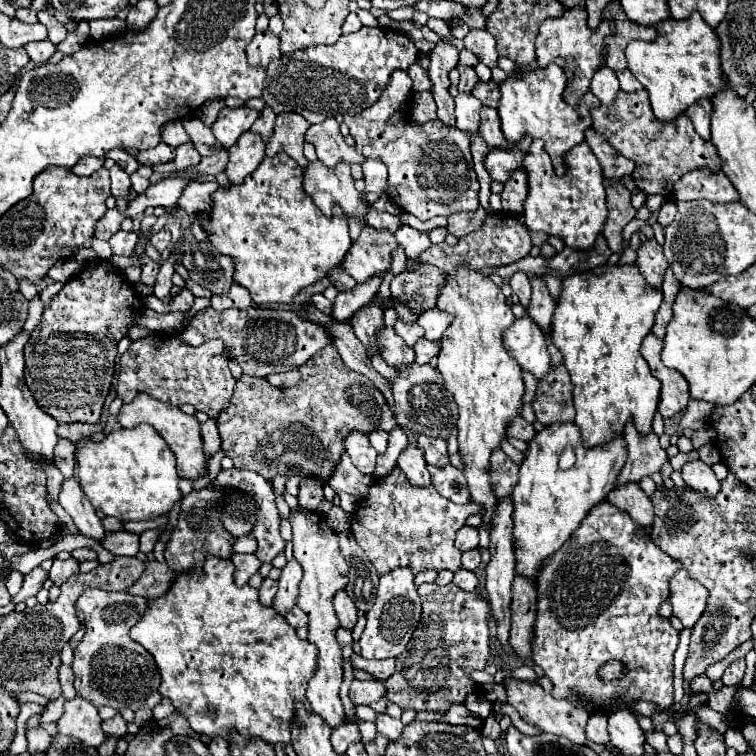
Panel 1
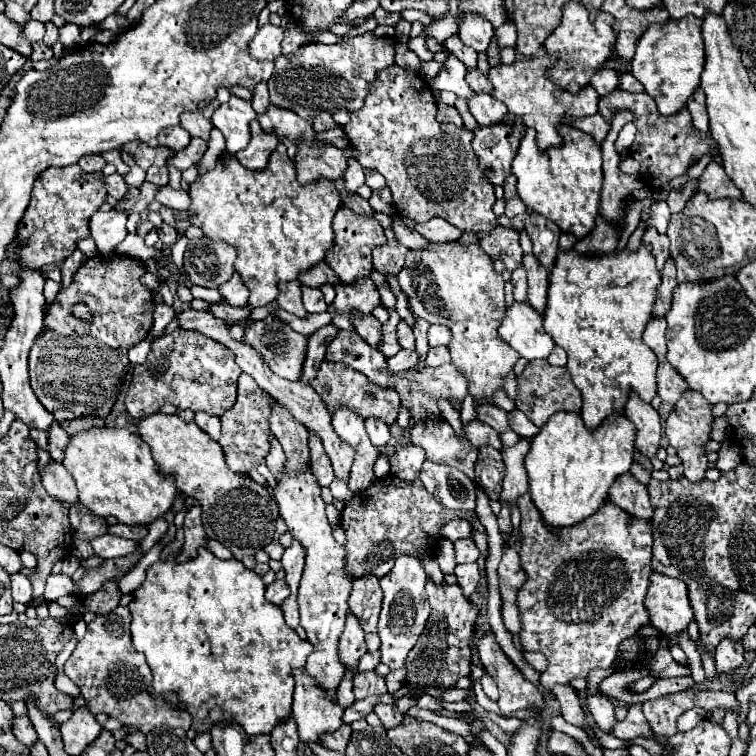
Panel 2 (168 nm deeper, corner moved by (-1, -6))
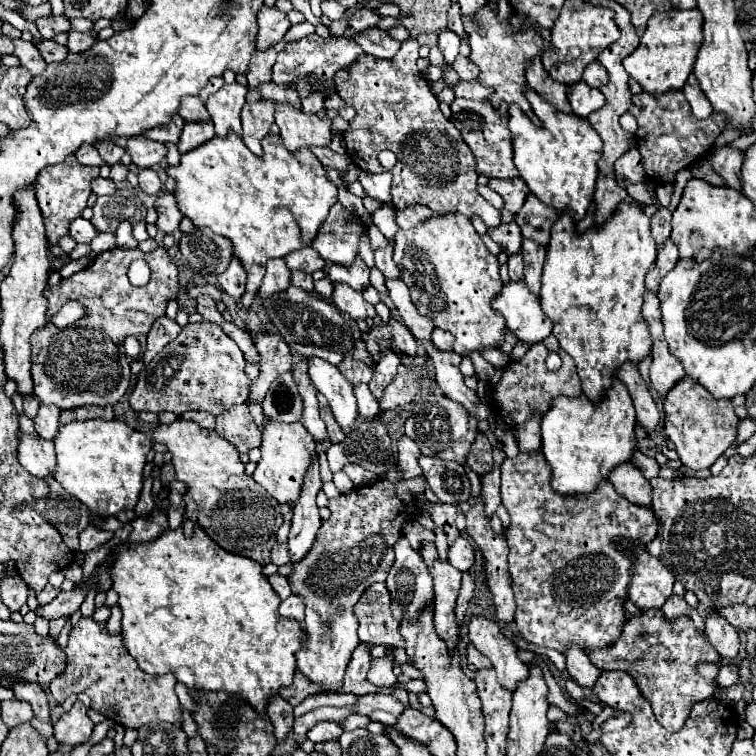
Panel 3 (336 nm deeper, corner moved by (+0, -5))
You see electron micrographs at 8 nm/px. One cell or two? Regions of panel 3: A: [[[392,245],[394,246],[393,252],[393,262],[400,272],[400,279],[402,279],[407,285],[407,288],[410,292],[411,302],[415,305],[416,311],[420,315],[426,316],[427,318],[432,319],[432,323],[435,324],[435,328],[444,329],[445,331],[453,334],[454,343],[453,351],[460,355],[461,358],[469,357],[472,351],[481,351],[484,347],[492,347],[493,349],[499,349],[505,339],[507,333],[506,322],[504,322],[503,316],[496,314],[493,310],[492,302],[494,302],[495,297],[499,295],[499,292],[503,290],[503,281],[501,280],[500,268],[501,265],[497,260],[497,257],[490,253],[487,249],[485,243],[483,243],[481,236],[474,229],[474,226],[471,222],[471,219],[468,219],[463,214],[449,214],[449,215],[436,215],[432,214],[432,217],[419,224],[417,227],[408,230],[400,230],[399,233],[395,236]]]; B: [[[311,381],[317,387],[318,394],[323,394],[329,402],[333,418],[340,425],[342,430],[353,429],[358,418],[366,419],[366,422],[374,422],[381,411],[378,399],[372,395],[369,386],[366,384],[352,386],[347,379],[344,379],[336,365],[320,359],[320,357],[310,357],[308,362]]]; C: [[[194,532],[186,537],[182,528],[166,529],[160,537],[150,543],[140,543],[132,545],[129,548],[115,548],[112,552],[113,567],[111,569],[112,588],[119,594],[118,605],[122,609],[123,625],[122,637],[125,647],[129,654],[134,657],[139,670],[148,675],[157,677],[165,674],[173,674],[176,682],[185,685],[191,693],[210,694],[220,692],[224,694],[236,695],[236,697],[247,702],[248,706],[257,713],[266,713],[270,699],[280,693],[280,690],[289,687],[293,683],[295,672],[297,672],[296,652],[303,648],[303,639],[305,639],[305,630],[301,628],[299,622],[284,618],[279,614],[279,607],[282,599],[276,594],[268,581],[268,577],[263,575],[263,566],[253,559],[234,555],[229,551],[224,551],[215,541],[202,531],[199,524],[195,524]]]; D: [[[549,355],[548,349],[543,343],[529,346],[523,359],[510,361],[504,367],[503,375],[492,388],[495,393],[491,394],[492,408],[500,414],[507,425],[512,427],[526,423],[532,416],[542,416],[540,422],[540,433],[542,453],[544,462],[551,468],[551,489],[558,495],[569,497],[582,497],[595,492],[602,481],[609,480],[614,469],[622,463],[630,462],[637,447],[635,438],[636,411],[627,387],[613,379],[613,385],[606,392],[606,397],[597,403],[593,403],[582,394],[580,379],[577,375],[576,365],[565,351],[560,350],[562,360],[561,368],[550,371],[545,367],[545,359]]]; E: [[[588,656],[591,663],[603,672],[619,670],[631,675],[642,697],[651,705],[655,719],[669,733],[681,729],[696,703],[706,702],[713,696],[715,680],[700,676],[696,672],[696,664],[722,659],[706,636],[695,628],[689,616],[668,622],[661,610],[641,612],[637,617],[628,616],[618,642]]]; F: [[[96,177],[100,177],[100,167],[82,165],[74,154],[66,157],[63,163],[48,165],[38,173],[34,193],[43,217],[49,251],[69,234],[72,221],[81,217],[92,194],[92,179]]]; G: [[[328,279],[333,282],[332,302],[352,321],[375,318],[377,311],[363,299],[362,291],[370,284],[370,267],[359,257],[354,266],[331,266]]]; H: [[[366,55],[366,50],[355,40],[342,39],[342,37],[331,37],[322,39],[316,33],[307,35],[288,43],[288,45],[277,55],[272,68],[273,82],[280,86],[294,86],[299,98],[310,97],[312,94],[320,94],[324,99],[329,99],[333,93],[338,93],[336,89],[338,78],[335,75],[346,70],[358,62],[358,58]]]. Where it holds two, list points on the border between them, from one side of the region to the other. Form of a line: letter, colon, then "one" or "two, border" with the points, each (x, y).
A: one
B: two, border (354, 386), (353, 394), (360, 417)
C: one
D: two, border (581, 394), (578, 396), (560, 395), (556, 397), (550, 403), (546, 412), (541, 415)
E: one
F: one
G: two, border (333, 283), (346, 283), (361, 292)
H: one

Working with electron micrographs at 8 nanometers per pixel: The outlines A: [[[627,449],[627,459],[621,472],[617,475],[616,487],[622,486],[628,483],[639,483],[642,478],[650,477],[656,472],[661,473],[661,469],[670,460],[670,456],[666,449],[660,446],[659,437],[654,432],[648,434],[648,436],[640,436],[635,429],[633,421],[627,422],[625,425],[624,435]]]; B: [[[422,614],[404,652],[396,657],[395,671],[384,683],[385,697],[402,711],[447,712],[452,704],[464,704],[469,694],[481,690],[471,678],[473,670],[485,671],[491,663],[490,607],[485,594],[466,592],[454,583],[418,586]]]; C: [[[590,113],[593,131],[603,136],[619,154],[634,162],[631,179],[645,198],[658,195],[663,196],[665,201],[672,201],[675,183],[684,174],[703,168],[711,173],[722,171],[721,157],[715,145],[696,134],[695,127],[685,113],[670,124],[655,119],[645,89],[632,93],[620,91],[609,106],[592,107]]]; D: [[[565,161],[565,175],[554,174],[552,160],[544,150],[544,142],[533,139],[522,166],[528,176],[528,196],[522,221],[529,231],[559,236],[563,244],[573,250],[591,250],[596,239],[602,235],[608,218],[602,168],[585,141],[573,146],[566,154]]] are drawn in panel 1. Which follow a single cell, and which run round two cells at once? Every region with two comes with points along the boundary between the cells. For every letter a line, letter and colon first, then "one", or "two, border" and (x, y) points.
A: one
B: one
C: one
D: one

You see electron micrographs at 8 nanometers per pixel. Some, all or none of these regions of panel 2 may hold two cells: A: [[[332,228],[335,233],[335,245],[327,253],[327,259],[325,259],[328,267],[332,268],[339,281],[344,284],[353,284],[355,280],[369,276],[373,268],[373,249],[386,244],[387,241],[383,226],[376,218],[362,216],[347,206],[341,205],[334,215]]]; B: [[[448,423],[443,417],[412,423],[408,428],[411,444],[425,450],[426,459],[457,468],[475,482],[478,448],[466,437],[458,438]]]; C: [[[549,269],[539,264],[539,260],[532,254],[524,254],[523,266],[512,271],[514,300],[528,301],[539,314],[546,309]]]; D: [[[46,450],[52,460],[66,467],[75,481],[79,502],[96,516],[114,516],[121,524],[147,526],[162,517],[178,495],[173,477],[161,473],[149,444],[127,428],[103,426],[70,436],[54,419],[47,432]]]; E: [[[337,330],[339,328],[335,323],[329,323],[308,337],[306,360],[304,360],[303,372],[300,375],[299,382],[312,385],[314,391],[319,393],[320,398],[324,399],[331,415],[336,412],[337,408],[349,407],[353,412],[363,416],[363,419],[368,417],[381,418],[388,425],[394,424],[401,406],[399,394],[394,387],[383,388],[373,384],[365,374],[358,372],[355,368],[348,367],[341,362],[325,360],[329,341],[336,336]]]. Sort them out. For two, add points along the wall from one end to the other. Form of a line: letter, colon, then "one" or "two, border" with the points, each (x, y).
A: one
B: one
C: two, border (523, 264), (526, 272), (527, 300)
D: two, border (70, 436), (63, 450), (61, 462)
E: two, border (324, 359), (320, 363), (316, 376), (311, 382), (312, 384)

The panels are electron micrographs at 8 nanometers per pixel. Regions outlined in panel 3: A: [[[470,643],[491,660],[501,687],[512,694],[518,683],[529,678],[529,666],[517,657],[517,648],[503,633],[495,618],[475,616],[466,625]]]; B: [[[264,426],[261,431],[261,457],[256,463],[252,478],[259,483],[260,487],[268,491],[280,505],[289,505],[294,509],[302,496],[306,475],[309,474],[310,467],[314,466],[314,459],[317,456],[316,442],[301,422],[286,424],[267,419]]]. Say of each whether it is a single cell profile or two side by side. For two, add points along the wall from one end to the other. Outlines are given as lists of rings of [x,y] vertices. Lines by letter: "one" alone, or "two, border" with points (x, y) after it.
A: one
B: one

